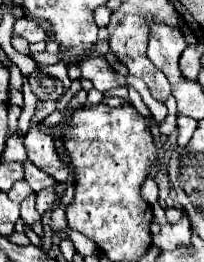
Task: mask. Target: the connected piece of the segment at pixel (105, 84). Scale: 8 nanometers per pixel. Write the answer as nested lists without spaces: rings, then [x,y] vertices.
[[[88,58],[80,64],[80,70],[82,70],[82,76],[88,78],[94,84],[94,88],[98,88],[100,92],[128,86],[126,76],[120,76],[118,72],[114,72],[106,62],[106,58]]]

